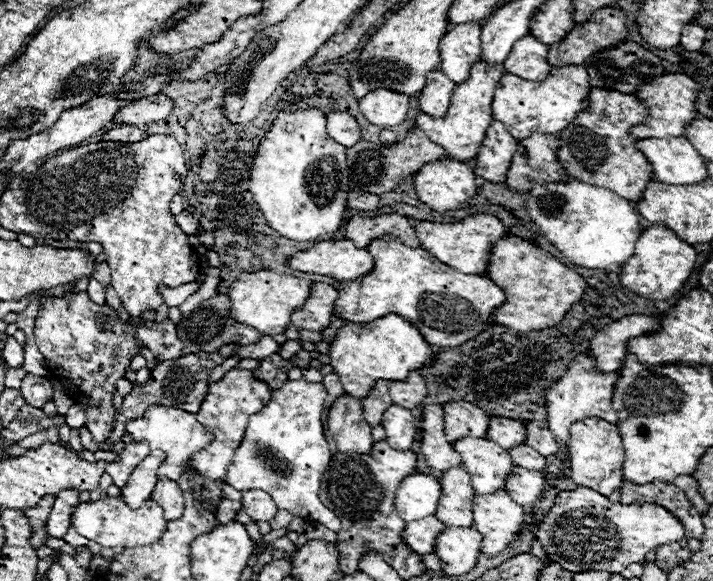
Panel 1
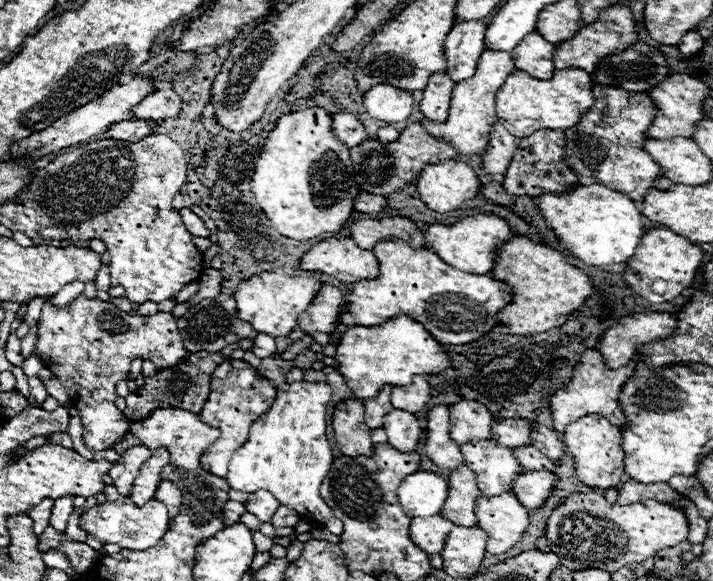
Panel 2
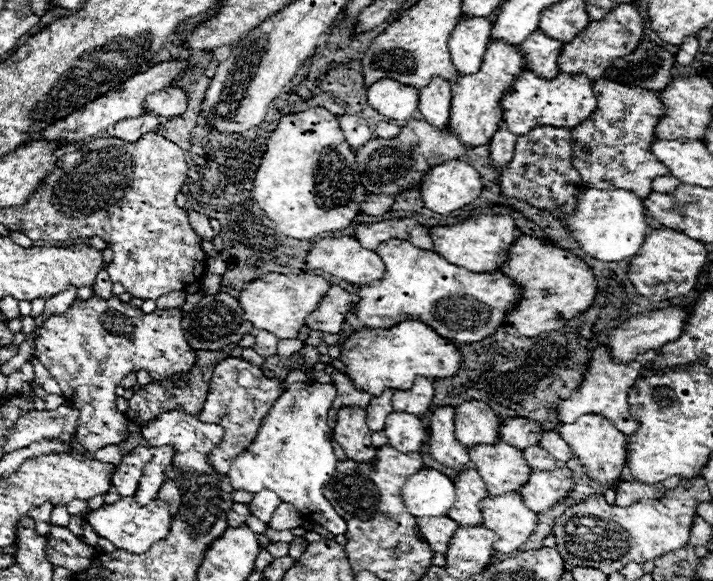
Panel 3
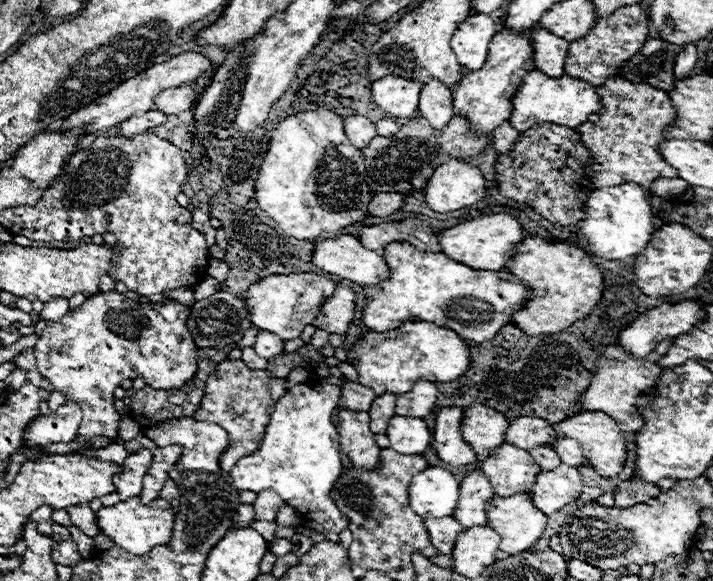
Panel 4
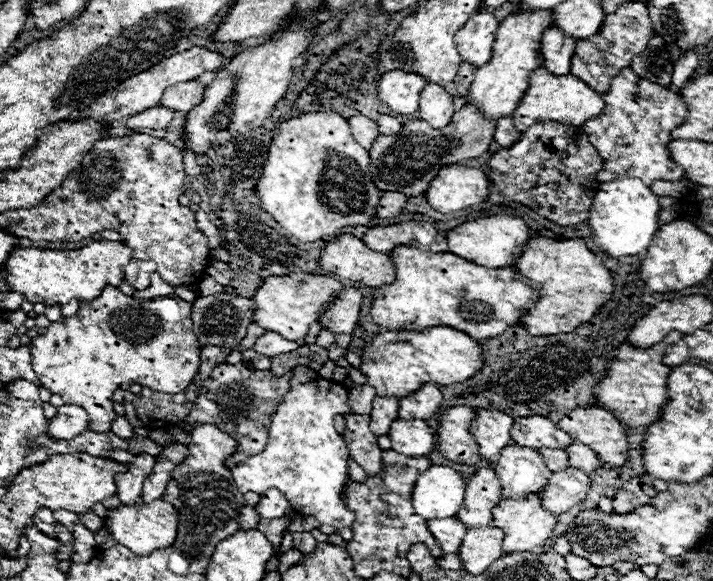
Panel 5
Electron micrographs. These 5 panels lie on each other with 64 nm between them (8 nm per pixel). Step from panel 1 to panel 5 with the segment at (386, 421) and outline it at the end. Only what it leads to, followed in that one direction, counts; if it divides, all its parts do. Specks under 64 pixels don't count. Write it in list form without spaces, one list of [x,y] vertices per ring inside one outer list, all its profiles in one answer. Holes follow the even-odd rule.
[[[394,420],[388,432],[392,440],[392,450],[398,454],[418,458],[428,456],[436,444],[436,430],[424,420]]]

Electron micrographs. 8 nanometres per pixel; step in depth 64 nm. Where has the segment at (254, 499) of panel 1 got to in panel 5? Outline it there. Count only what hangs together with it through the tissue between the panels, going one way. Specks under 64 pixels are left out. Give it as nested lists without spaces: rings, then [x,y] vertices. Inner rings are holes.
[[[276,488],[260,494],[260,502],[258,502],[258,506],[256,506],[256,512],[258,512],[262,518],[268,518],[268,520],[272,520],[272,518],[282,518],[282,516],[284,516],[286,512],[290,512],[290,510],[292,510],[290,502],[288,502],[286,496],[284,496],[280,490],[276,490]]]

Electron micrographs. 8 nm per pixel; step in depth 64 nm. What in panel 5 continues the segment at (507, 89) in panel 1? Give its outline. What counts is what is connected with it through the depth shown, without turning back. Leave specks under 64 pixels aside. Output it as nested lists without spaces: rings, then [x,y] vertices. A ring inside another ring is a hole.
[[[546,68],[536,70],[530,76],[530,88],[520,100],[518,108],[514,110],[514,126],[520,132],[526,132],[532,124],[554,120],[560,124],[570,124],[570,126],[582,126],[586,120],[602,114],[604,110],[604,100],[598,92],[594,92],[590,86],[586,86],[580,78],[576,76],[554,76]]]

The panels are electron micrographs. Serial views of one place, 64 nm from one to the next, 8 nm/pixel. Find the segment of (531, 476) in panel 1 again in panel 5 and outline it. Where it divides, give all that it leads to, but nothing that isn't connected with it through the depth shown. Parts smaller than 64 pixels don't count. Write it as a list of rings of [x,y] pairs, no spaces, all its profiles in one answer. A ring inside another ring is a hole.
[[[566,468],[550,478],[550,486],[538,492],[542,506],[552,514],[568,512],[580,504],[590,490],[590,478],[578,468]]]

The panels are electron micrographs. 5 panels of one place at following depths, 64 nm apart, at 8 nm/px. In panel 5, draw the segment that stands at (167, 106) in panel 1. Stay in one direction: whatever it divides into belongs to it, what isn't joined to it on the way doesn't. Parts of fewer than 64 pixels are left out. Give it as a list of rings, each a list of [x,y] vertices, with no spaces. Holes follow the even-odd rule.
[[[190,80],[190,84],[178,84],[178,88],[170,88],[166,96],[162,96],[162,104],[172,110],[190,112],[192,106],[198,106],[204,100],[206,86],[198,80]]]

